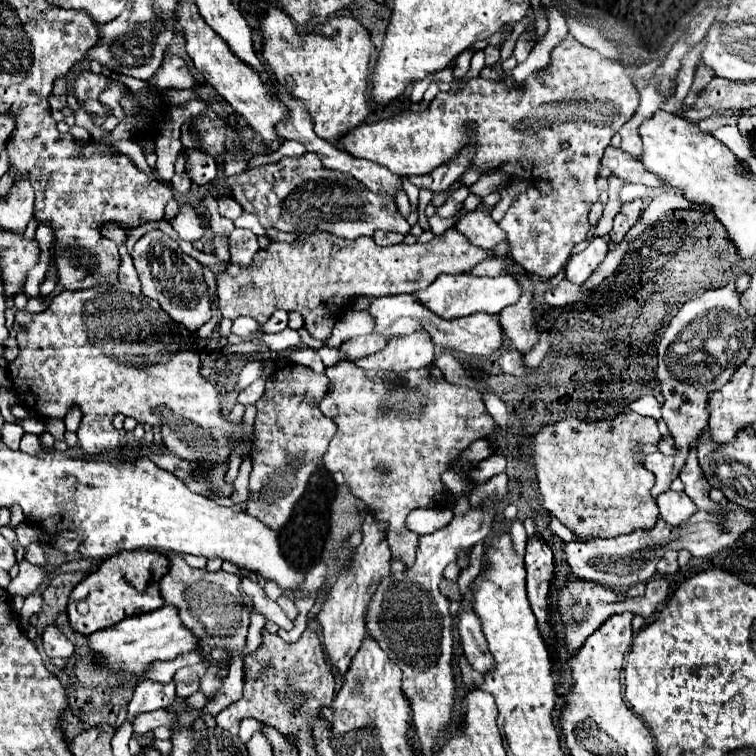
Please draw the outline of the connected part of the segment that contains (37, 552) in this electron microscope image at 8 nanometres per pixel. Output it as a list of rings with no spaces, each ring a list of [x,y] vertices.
[[[33,543],[24,549],[24,559],[33,565],[45,566],[43,550],[41,550],[41,546],[37,543]]]

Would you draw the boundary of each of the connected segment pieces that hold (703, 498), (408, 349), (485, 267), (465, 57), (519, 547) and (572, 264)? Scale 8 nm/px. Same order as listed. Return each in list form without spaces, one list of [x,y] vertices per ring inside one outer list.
[[[693,448],[689,452],[689,458],[681,470],[681,476],[679,476],[685,484],[685,494],[689,494],[689,498],[695,502],[695,506],[699,510],[715,510],[717,509],[717,503],[713,502],[709,497],[711,486],[703,476],[701,468],[699,468],[699,462],[697,462],[697,450]]]
[[[415,332],[413,336],[391,336],[383,350],[359,358],[354,363],[363,368],[389,370],[403,374],[409,368],[423,368],[433,362],[433,342],[425,332]]]
[[[491,258],[491,260],[485,260],[485,262],[479,262],[471,274],[477,274],[477,276],[497,276],[497,274],[503,274],[507,270],[507,264],[505,264],[505,258]]]
[[[465,50],[465,52],[461,52],[461,54],[457,56],[457,68],[453,70],[455,78],[461,78],[461,76],[467,74],[467,70],[469,70],[469,62],[471,62],[473,54],[475,54],[475,50]]]
[[[515,520],[511,526],[511,540],[513,540],[513,550],[519,552],[519,556],[525,554],[525,546],[527,546],[527,534],[523,528],[523,522]]]
[[[595,236],[583,252],[571,256],[571,260],[567,262],[565,278],[571,280],[573,284],[583,284],[593,274],[593,270],[603,262],[607,252],[609,252],[607,240],[603,236],[599,238]]]

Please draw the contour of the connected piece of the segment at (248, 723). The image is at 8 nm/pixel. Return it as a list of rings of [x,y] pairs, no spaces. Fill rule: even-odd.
[[[247,718],[247,720],[241,720],[241,726],[239,726],[239,740],[243,744],[247,744],[251,740],[251,736],[255,732],[261,732],[263,730],[263,724],[259,720],[253,720],[253,718]]]

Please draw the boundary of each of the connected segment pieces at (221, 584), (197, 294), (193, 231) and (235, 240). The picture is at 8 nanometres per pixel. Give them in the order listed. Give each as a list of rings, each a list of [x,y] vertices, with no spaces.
[[[173,552],[165,554],[169,560],[169,572],[159,580],[159,592],[165,604],[171,604],[179,610],[179,618],[183,626],[195,634],[197,638],[197,652],[205,658],[203,662],[209,666],[205,676],[201,678],[199,692],[211,700],[223,686],[223,680],[217,678],[221,664],[209,660],[209,654],[219,648],[225,650],[229,656],[239,656],[245,650],[247,630],[249,630],[249,602],[247,596],[239,590],[239,576],[227,574],[223,570],[209,572],[209,570],[195,570],[185,564],[185,560]]]
[[[153,228],[151,236],[141,236],[135,242],[135,248],[131,252],[133,264],[137,268],[143,294],[157,300],[161,308],[179,324],[183,324],[187,330],[195,332],[203,322],[211,318],[211,306],[207,296],[207,284],[203,282],[201,268],[195,258],[187,256],[177,242],[173,242],[163,230]]]
[[[183,204],[179,208],[179,214],[171,220],[171,226],[179,232],[179,236],[187,242],[193,242],[193,240],[201,240],[205,236],[205,226],[203,226],[203,220],[201,216],[195,212],[193,206],[189,204]]]
[[[235,228],[229,236],[231,240],[231,262],[249,266],[253,254],[259,250],[257,246],[257,236],[251,230],[245,228]]]

